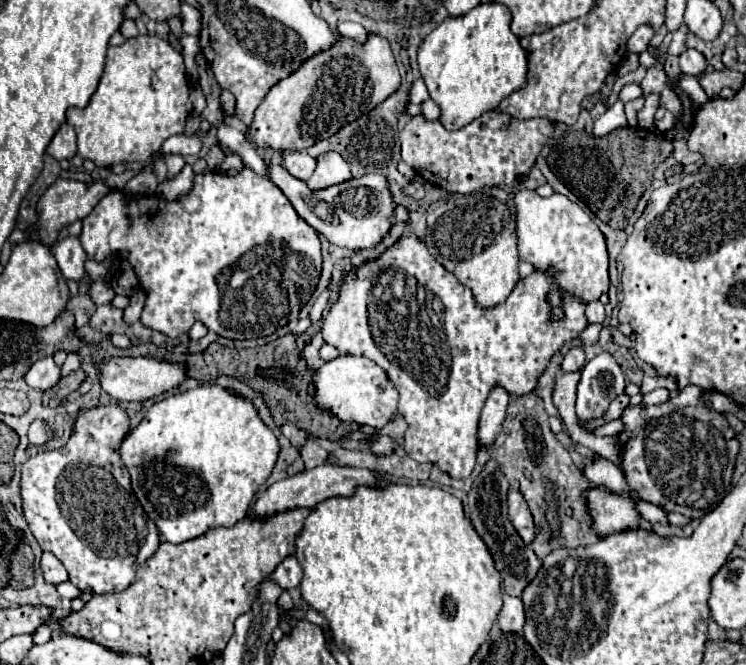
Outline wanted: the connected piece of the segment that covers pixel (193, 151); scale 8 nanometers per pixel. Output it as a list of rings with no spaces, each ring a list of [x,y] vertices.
[[[179,133],[179,135],[171,135],[163,145],[161,151],[163,155],[167,153],[181,153],[181,155],[197,155],[203,147],[203,141],[197,133]]]

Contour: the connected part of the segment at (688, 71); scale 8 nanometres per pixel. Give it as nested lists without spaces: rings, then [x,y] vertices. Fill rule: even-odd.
[[[687,49],[685,53],[679,55],[679,69],[685,75],[703,75],[707,71],[707,61],[703,57],[703,53],[695,51],[695,49]]]

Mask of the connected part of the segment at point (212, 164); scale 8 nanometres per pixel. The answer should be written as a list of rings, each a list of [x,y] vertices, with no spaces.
[[[215,144],[211,147],[210,151],[208,152],[205,160],[208,165],[208,169],[210,171],[216,171],[220,168],[223,160],[225,158],[224,152],[220,149],[220,147]]]

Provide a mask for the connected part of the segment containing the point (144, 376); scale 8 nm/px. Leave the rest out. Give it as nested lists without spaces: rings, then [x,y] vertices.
[[[115,357],[102,361],[98,365],[100,384],[113,399],[117,401],[147,401],[169,389],[179,387],[187,379],[187,365],[169,363],[165,359],[149,359],[149,357]]]

